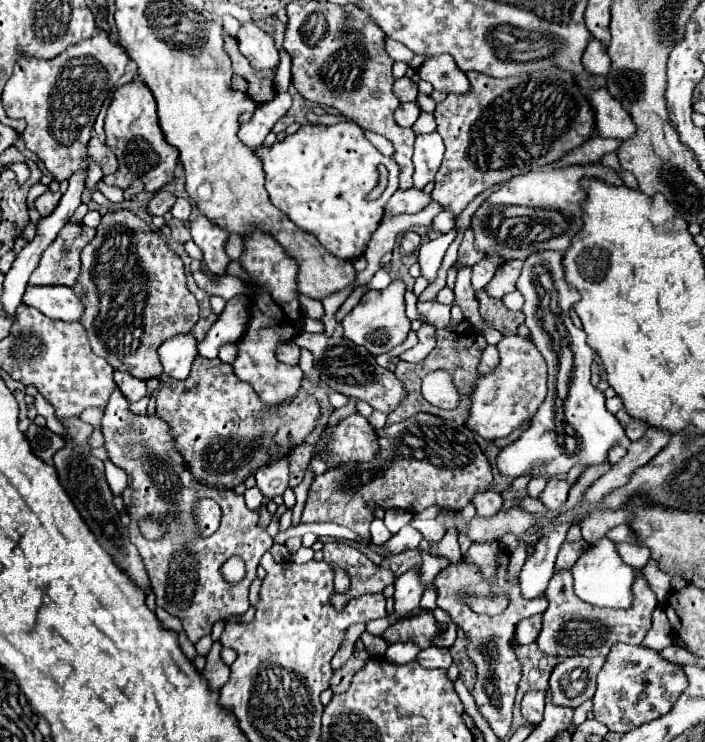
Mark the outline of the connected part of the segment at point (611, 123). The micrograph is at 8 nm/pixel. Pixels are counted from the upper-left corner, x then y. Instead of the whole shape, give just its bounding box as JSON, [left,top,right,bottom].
[588,88,636,140]

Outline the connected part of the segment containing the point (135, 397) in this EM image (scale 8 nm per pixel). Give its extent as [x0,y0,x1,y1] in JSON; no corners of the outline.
[114,372,146,402]

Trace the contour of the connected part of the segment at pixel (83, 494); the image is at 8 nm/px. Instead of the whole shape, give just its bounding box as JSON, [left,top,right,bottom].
[54,420,150,594]

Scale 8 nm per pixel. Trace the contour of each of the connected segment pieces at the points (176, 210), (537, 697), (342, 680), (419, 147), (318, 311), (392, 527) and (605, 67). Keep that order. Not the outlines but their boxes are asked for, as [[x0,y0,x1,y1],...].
[[170,198,192,220],[522,692,544,724],[330,650,368,694],[414,132,444,188],[298,294,324,320],[383,508,412,536],[582,36,610,76]]

